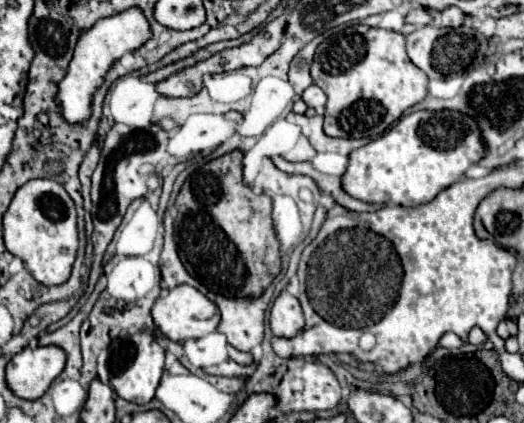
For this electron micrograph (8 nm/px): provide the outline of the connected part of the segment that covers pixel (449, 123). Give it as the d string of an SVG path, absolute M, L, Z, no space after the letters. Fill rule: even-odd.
M450 110L412 112L404 116L392 130L388 130L380 138L350 152L348 168L342 176L342 190L348 192L352 198L358 198L368 204L394 202L400 206L418 206L418 204L430 202L440 190L458 182L464 176L466 168L476 164L484 154L486 150L480 140L480 128L470 116L460 112L450 112Z

